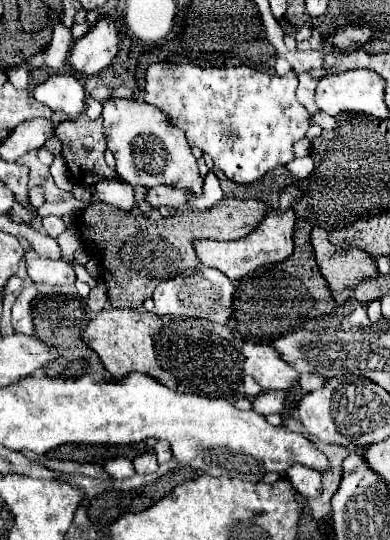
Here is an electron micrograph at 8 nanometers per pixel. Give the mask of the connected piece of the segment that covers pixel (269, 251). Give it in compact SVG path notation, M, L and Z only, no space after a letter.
M289 185L280 192L279 210L267 210L267 216L263 222L245 238L235 241L197 240L197 256L201 264L207 264L211 268L221 270L231 280L243 280L249 278L257 268L283 262L293 254L293 201L299 199L303 192L295 185Z

